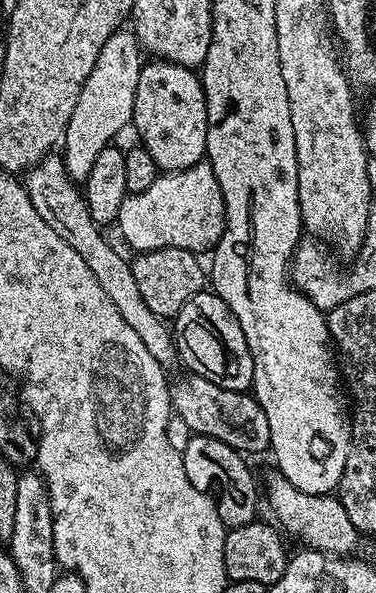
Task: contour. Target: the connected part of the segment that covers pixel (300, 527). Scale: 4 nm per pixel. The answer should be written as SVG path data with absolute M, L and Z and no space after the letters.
M272 470L266 478L266 498L277 520L292 534L299 536L307 549L349 555L355 548L360 533L350 522L339 497L333 495L308 495L296 488L282 473Z

